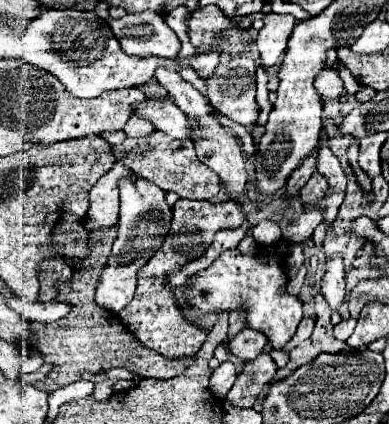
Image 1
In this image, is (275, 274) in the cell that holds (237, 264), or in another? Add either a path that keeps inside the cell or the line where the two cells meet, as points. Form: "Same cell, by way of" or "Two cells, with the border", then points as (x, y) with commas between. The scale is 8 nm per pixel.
Same cell, by way of (257, 266)

